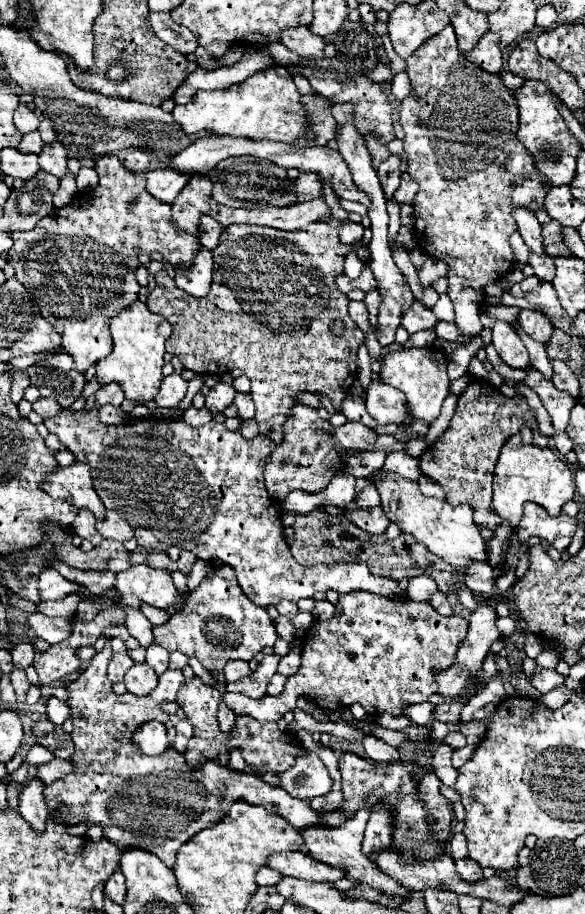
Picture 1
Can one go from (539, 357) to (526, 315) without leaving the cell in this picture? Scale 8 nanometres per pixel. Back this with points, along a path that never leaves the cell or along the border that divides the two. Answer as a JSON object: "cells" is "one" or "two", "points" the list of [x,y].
{"cells":"two","points":[[519,330],[522,330],[523,332],[525,332],[525,334],[528,334],[533,340],[536,340],[536,343],[546,345]]}

